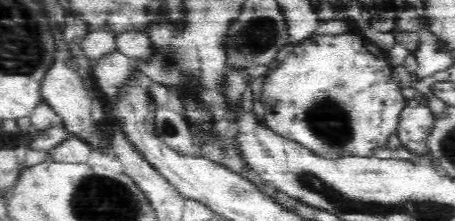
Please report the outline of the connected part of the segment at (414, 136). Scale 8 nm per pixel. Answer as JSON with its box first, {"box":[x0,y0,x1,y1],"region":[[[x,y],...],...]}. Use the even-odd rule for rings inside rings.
{"box":[397,98,436,159],"region":[[[425,98],[405,99],[397,126],[399,148],[404,148],[418,159],[429,158],[427,140],[436,117]]]}

